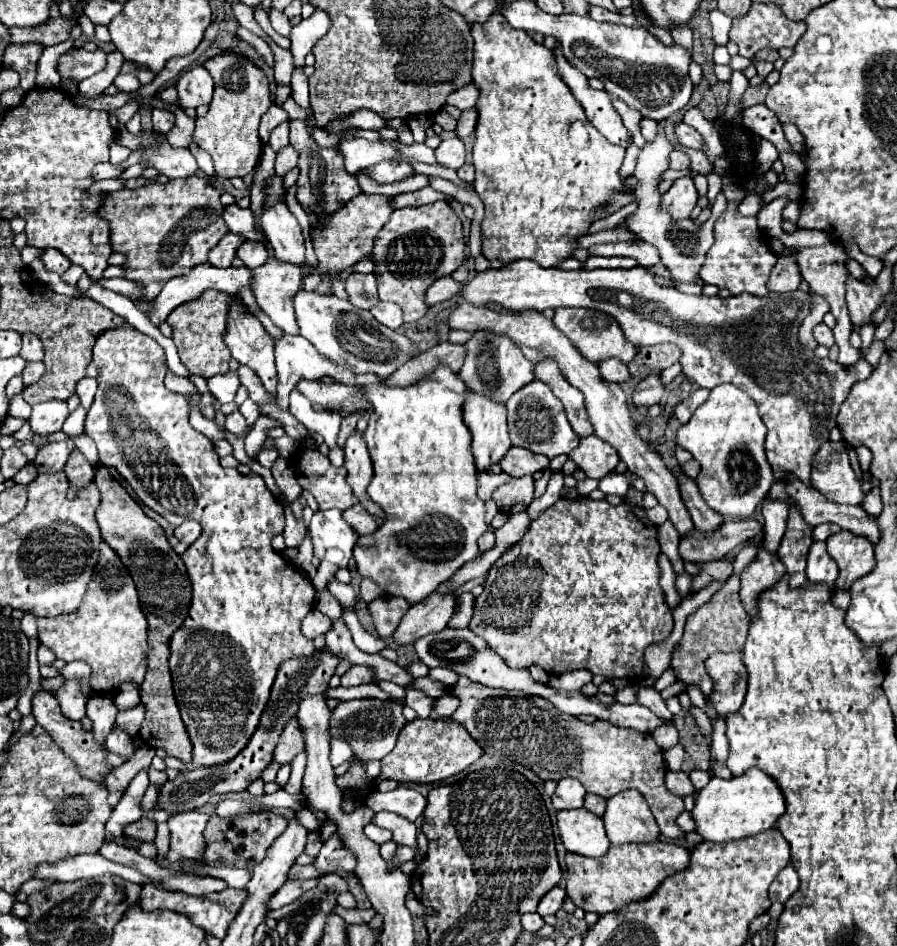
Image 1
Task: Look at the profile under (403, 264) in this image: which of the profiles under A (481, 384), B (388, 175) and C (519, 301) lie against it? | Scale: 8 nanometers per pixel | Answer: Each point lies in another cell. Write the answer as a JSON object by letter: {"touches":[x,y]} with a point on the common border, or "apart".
{"A":"apart","B":"apart","C":{"touches":[429,286]}}

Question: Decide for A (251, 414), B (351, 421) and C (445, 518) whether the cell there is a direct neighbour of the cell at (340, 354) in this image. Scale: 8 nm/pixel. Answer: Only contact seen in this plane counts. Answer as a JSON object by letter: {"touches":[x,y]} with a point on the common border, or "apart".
{"A":"apart","B":"apart","C":{"touches":[336,361]}}

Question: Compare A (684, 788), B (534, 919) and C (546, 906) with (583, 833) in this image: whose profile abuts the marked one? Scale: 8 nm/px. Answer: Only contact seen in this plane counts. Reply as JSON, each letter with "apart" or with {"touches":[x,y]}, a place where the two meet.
{"A":"apart","B":"apart","C":"apart"}

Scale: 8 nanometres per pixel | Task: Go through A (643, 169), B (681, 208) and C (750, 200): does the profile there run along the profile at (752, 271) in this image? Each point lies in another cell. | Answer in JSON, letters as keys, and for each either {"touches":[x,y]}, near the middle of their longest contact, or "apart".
{"A":{"touches":[703,260]},"B":"apart","C":{"touches":[741,213]}}

